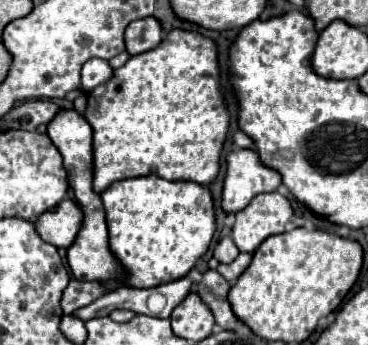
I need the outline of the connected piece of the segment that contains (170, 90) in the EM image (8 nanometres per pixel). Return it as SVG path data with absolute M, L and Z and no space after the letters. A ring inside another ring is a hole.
M173 29L165 35L165 39L159 43L159 47L141 53L137 57L131 57L123 67L113 71L113 77L107 83L101 83L99 87L95 87L89 95L87 95L87 115L85 119L89 121L89 125L93 127L93 189L95 193L103 193L111 183L115 181L123 181L123 179L133 179L133 177L145 177L145 175L157 175L161 179L167 181L193 181L199 185L209 185L217 173L219 173L219 155L221 155L221 147L223 141L227 137L227 129L229 129L229 113L225 107L225 101L221 97L219 91L219 65L215 59L215 43L199 33L193 31L183 31L183 29Z

